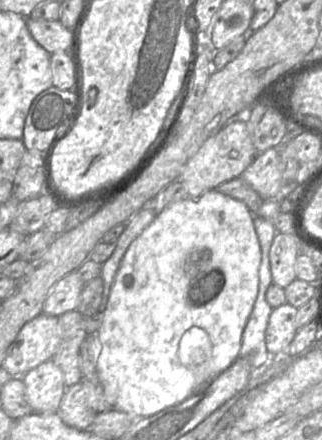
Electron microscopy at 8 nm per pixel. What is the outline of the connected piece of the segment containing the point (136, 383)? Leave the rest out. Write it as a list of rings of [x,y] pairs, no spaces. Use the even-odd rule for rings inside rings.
[[[212,190],[198,198],[188,197],[168,206],[161,213],[157,214],[144,232],[131,243],[119,265],[111,287],[107,307],[102,315],[102,323],[98,330],[102,351],[97,362],[97,373],[104,387],[106,398],[114,409],[126,412],[134,418],[154,415],[167,407],[187,399],[218,374],[230,367],[239,357],[242,333],[254,306],[259,287],[261,250],[254,227],[254,218],[255,215],[243,202]],[[192,327],[203,329],[209,337],[211,358],[207,362],[207,372],[192,372],[178,358],[180,339],[183,333]]]

